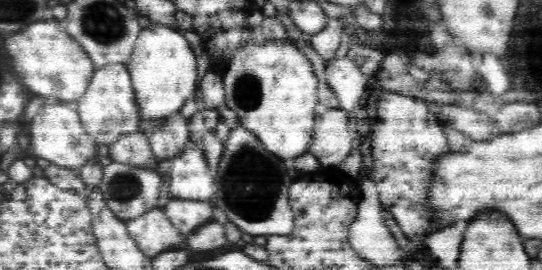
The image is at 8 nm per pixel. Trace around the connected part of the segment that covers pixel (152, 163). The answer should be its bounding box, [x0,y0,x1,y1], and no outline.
[108,133,159,168]

